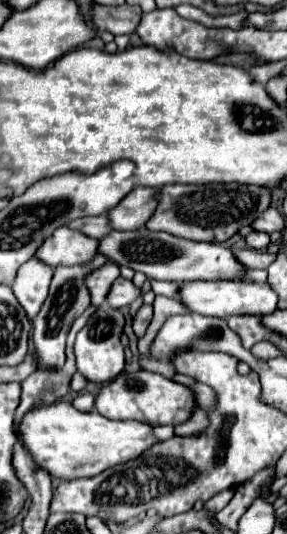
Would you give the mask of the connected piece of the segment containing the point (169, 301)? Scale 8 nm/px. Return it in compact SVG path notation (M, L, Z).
M156 295L156 301L154 301L154 319L152 319L152 323L150 323L148 329L146 329L146 335L138 341L140 351L142 351L146 357L150 357L148 347L150 347L150 343L152 343L152 339L156 337L158 329L162 327L162 323L164 323L168 317L172 317L172 315L182 315L182 313L186 313L186 311L188 311L188 309L184 307L184 303L182 303L178 297L162 297L162 295Z

